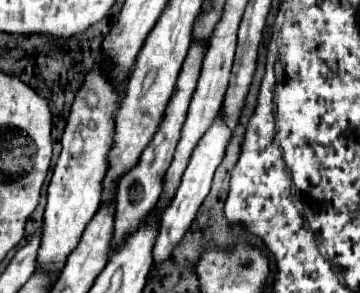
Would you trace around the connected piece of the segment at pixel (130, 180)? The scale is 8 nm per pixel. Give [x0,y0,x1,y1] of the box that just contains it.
[113,39,205,249]

